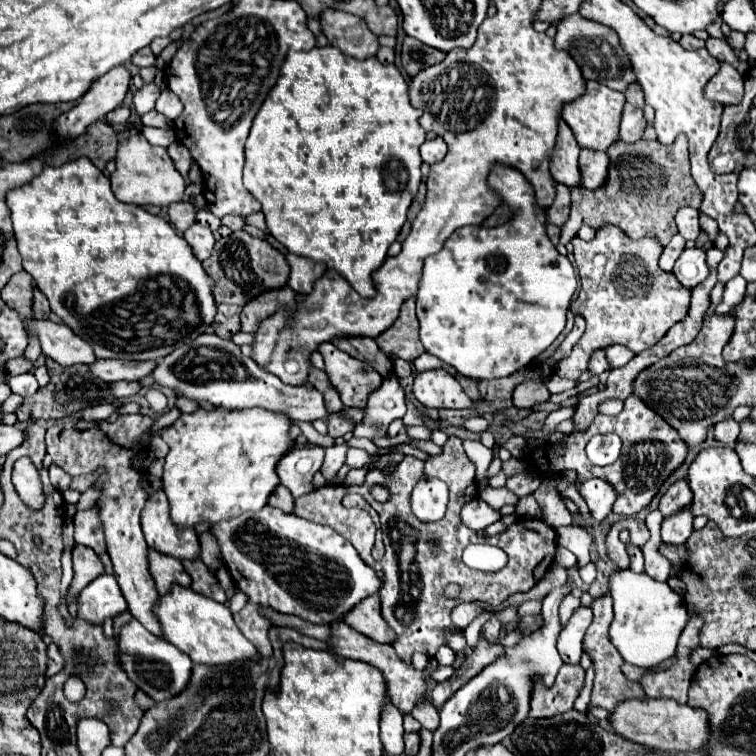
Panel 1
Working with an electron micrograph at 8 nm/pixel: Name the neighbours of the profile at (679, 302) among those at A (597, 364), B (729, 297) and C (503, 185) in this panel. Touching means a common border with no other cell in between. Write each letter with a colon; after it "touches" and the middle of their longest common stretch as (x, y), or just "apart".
A: touches (590, 357)
B: apart
C: touches (576, 274)

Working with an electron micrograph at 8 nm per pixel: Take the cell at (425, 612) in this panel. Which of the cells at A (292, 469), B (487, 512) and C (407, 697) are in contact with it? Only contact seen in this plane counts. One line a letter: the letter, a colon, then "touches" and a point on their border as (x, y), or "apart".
A: touches (306, 493)
B: touches (462, 520)
C: touches (399, 656)

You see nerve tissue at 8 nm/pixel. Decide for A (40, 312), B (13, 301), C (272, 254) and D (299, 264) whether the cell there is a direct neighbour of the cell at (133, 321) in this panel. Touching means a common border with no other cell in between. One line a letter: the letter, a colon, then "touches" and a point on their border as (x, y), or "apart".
A: touches (45, 296)
B: touches (30, 275)
C: touches (212, 292)
D: apart

